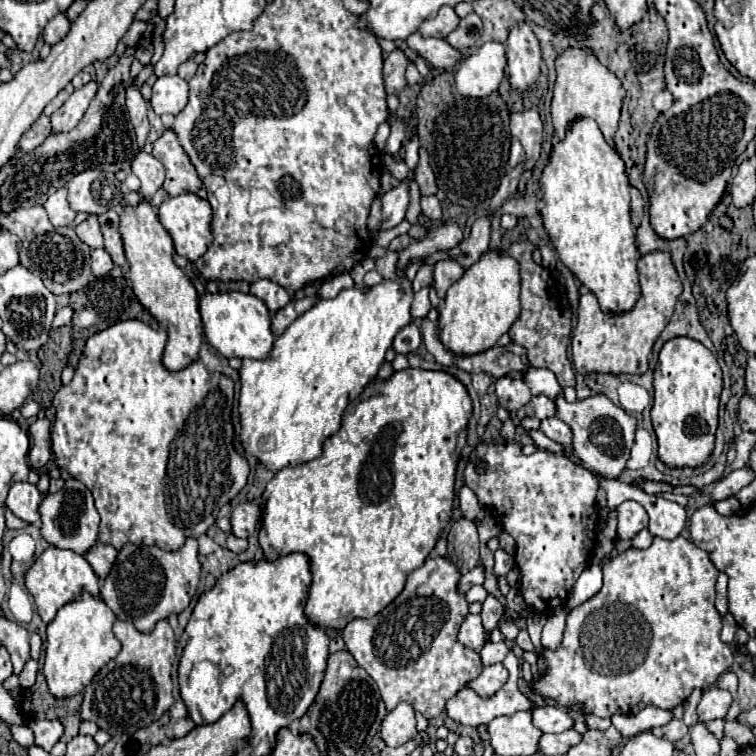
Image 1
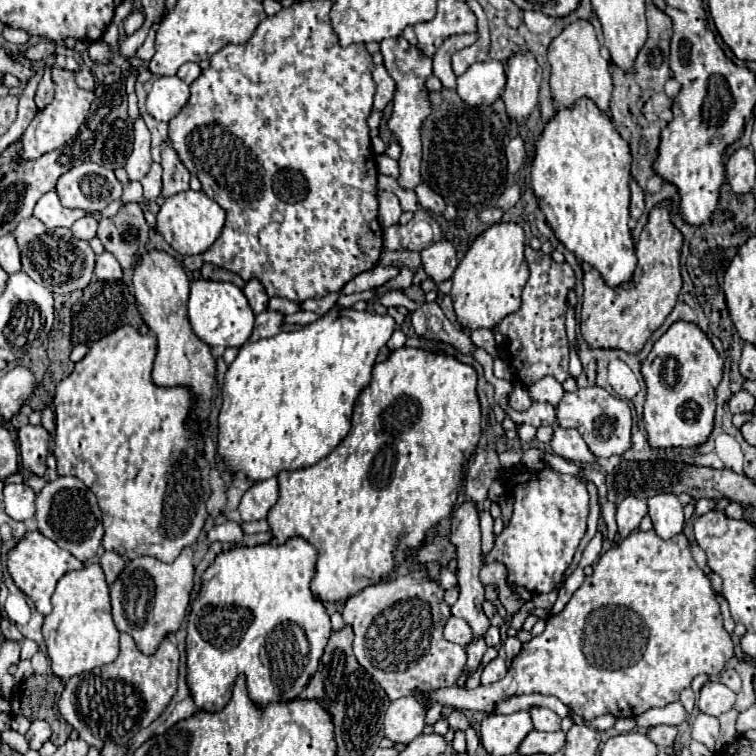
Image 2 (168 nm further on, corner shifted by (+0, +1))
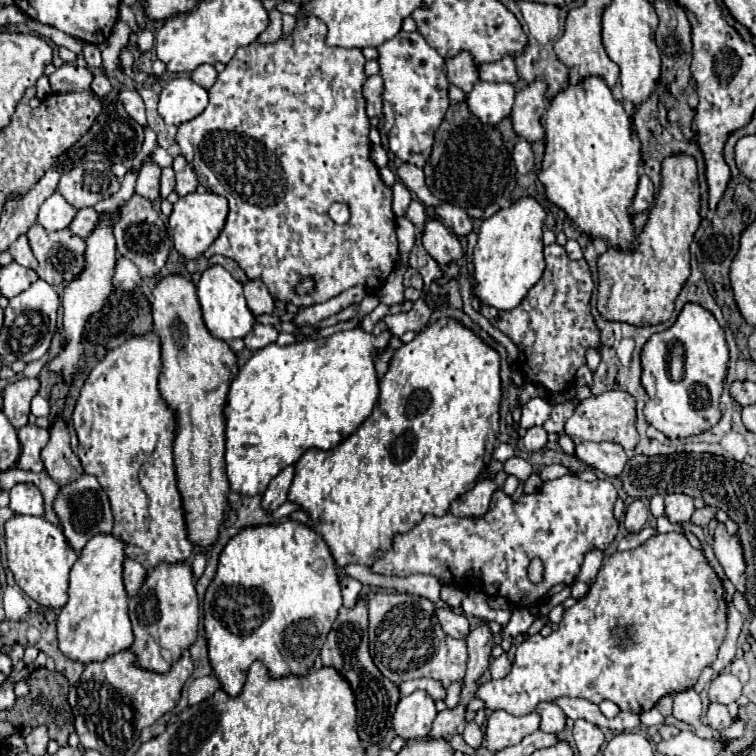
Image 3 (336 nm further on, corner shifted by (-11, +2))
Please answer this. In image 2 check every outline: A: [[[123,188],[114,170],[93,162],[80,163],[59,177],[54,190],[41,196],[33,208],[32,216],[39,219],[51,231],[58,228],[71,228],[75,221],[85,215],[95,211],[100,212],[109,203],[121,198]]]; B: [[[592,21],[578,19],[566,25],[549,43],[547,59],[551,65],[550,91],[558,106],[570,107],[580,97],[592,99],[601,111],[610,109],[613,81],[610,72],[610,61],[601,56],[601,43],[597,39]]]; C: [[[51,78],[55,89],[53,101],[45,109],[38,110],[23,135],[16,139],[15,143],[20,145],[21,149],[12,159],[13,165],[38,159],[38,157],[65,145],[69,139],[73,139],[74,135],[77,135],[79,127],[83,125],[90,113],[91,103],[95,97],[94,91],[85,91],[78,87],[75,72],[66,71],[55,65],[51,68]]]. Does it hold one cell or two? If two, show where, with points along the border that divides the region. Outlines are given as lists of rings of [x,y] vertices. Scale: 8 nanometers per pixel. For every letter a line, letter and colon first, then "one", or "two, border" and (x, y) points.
A: two, border (54, 190), (58, 199), (65, 206), (83, 209), (87, 214)
B: one
C: one

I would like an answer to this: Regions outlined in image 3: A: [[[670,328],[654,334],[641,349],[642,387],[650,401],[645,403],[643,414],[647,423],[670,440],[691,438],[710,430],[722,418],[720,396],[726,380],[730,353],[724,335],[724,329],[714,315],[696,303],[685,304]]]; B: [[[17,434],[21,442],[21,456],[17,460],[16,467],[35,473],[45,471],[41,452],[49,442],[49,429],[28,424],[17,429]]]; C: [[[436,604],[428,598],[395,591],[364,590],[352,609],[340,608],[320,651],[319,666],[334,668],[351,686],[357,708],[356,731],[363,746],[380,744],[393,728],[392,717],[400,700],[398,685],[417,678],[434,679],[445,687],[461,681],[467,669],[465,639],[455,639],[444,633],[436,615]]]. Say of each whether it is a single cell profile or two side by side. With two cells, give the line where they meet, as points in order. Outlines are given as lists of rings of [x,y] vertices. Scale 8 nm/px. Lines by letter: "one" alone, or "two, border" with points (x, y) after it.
A: one
B: one
C: two, border (360, 598), (366, 602), (368, 612), (370, 657), (377, 669), (397, 685)

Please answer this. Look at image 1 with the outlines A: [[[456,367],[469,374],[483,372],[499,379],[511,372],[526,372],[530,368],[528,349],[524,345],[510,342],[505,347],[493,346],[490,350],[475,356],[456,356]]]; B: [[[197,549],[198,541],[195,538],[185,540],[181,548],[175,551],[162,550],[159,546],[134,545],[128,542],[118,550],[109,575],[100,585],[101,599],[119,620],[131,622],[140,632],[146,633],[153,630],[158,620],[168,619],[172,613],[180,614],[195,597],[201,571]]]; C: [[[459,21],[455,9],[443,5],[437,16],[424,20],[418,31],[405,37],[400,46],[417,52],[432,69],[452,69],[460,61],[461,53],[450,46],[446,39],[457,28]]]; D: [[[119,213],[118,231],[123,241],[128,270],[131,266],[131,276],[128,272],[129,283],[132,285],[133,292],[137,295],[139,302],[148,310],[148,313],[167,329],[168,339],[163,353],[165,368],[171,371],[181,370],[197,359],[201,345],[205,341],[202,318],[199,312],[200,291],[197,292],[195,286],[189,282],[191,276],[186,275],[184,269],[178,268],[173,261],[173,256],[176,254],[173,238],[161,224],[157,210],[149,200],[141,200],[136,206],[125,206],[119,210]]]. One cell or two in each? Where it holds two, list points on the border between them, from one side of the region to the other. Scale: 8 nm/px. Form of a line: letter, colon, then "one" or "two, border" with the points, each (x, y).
A: one
B: one
C: two, border (418, 30), (423, 36), (436, 36), (445, 39)
D: one

